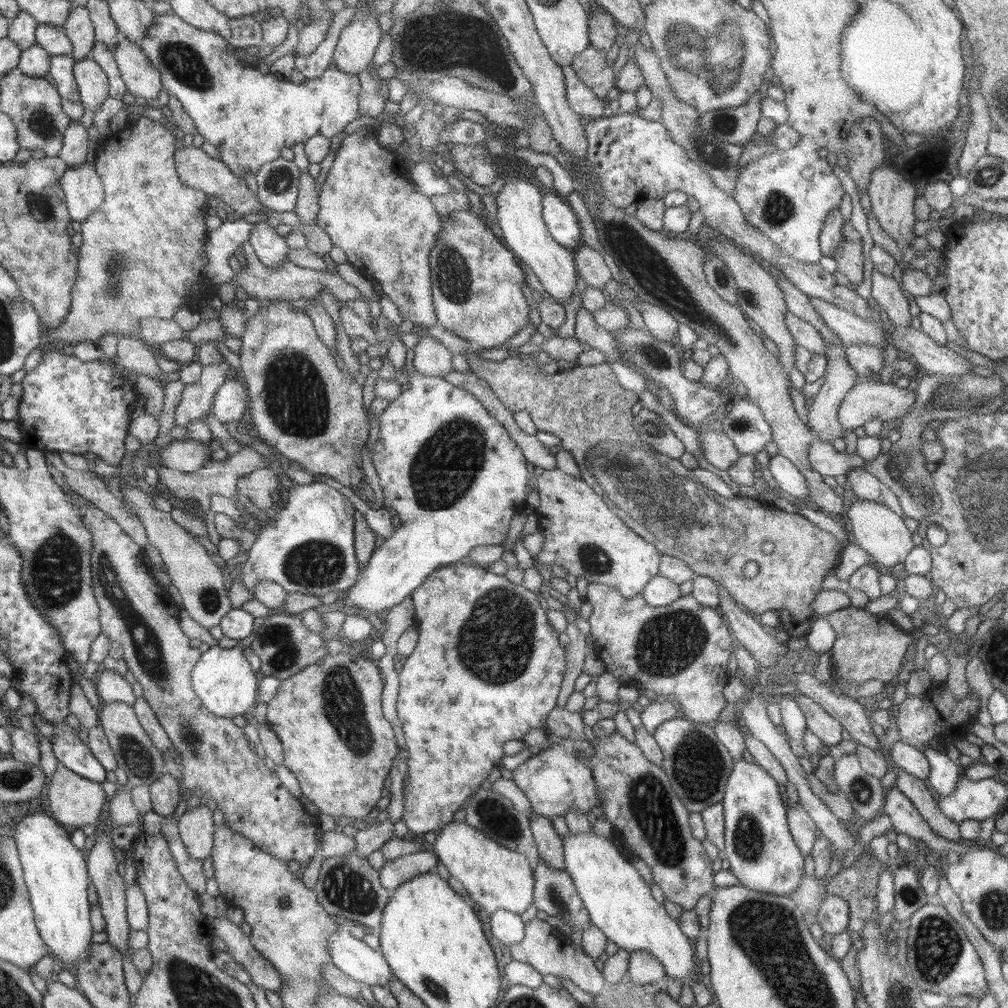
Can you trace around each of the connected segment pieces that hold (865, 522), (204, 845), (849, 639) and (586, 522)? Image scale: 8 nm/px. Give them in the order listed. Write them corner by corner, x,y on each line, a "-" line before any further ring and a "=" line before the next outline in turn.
860,499
856,500
854,504
847,504
846,514
850,524
852,524
855,543
877,560
880,569
891,571
895,565
905,562
905,558
913,549
914,543
912,543
913,532
906,527
901,514
892,512
890,508
882,504
=
205,804
188,809
178,821
180,838
188,854
196,860
211,856
213,847
214,821
212,810
=
852,605
840,608
823,616
835,630
836,640
830,650
833,672
841,677
842,685
848,685
848,681
853,684
862,684
867,680
882,680
884,683
891,681
899,671
904,668
915,645
915,636
901,629
885,613
874,614
867,609
859,609
=
546,470
536,480
538,486
537,492
540,494
540,507
536,510
538,514
538,528
544,535
544,546
537,554
536,564
524,570
524,580
521,585
532,592
542,590
543,577
539,573
539,567
547,569
552,566
564,568
566,573
581,577
588,583
606,584
618,590
624,598
632,598
642,594
644,587
652,578
659,575
661,554
657,548
635,533
626,523
624,523
608,506
602,501
602,498
588,486
584,479
570,476
562,470

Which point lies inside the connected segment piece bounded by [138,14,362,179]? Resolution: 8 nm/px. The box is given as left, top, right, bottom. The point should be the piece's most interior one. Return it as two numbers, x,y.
249,116

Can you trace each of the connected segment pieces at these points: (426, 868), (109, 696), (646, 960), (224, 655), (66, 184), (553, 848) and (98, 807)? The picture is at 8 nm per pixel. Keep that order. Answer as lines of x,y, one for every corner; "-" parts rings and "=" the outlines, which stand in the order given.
430,849
422,852
405,854
386,861
379,870
379,879
384,888
394,890
403,882
425,872
435,872
438,857
=
104,669
97,684
97,695
102,704
120,701
132,707
137,697
132,693
132,685
124,679
118,669
=
644,950
630,952
628,958
629,981
636,987
646,984
656,984
658,980
666,977
664,966
648,952
=
211,646
203,652
191,672
191,683
194,692
203,702
205,708
216,717
234,718
244,716
252,710
256,698
257,678
250,663
244,656
243,648
221,648
=
86,161
77,167
67,167
60,177
67,211
72,221
83,223
105,197
104,183
93,163
=
536,813
529,818
529,825
540,858
550,868
565,871
563,841
554,831
551,819
=
58,762
55,773
47,787
45,806
52,818
55,818
62,826
81,826
91,824
96,825
98,816
104,808
107,794
104,792
101,783
88,780
79,774
68,770
62,763

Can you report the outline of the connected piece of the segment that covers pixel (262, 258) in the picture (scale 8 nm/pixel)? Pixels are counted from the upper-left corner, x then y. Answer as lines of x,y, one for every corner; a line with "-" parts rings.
263,220
253,224
248,242
252,245
259,261
268,268
279,268
287,260
290,248
286,240
278,235
276,227
270,227

